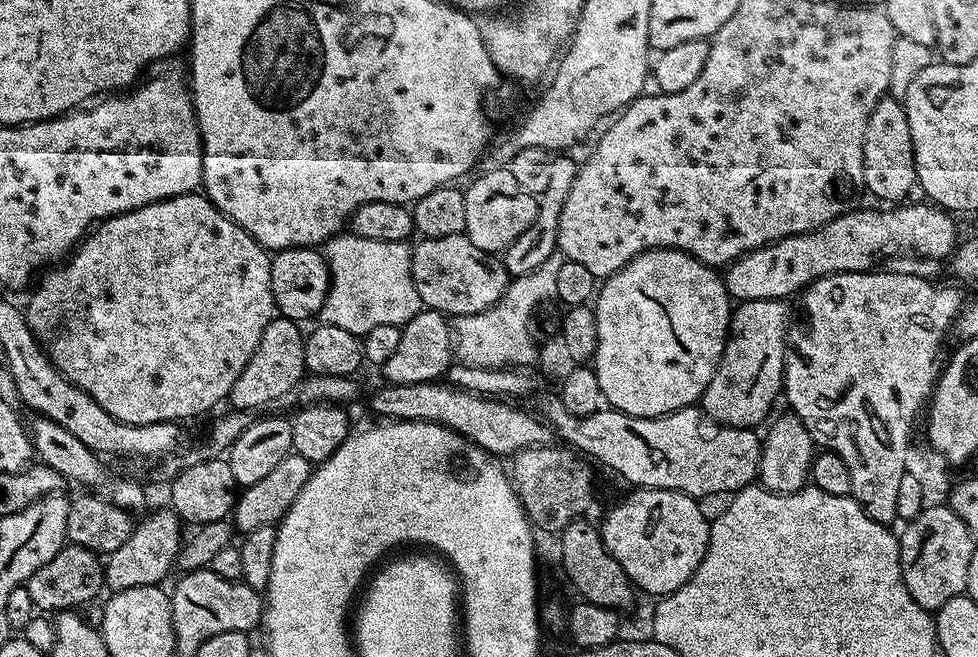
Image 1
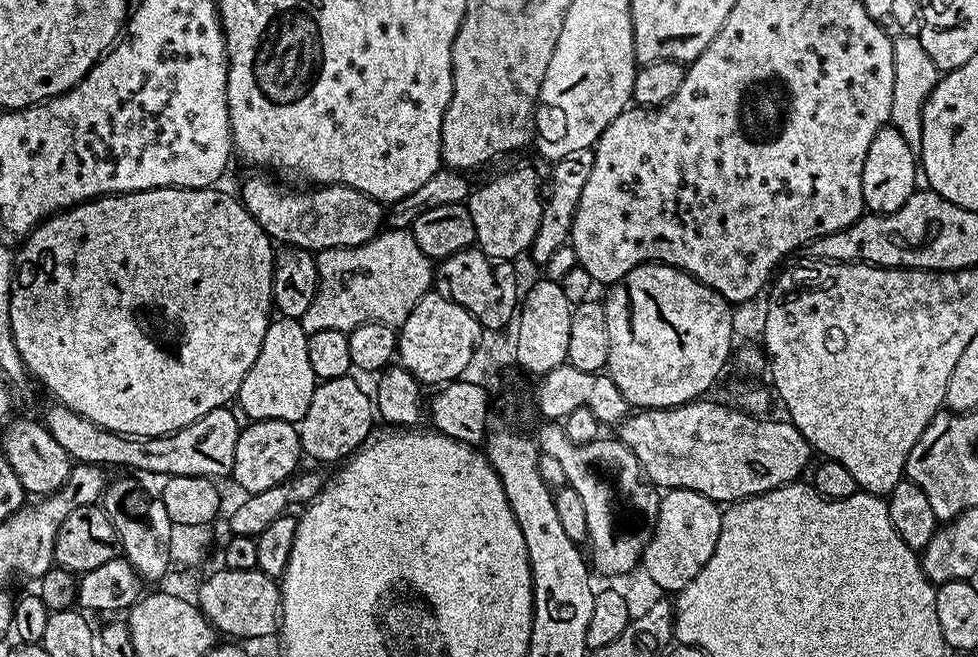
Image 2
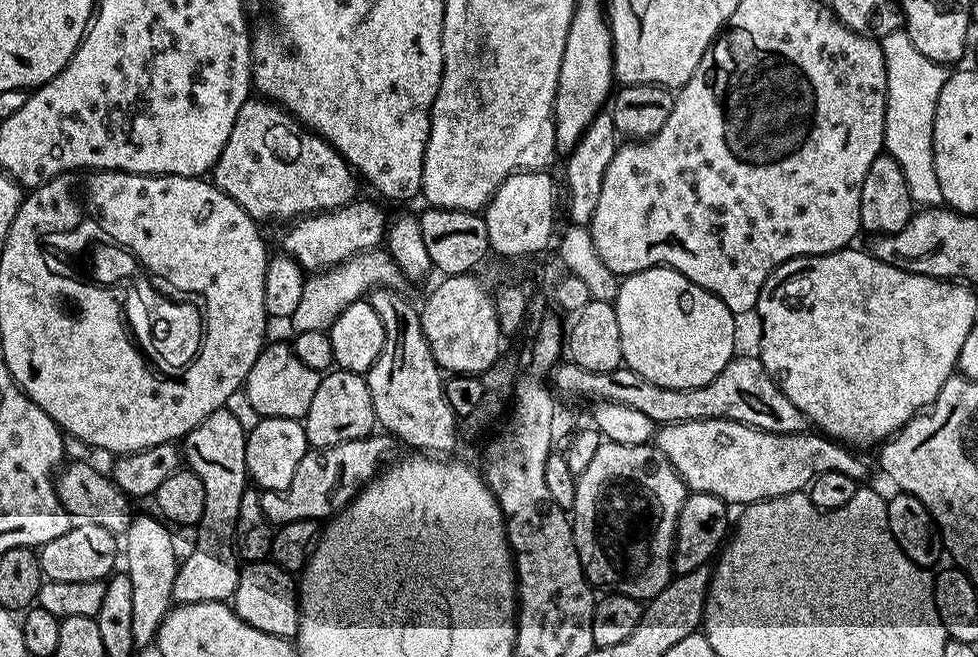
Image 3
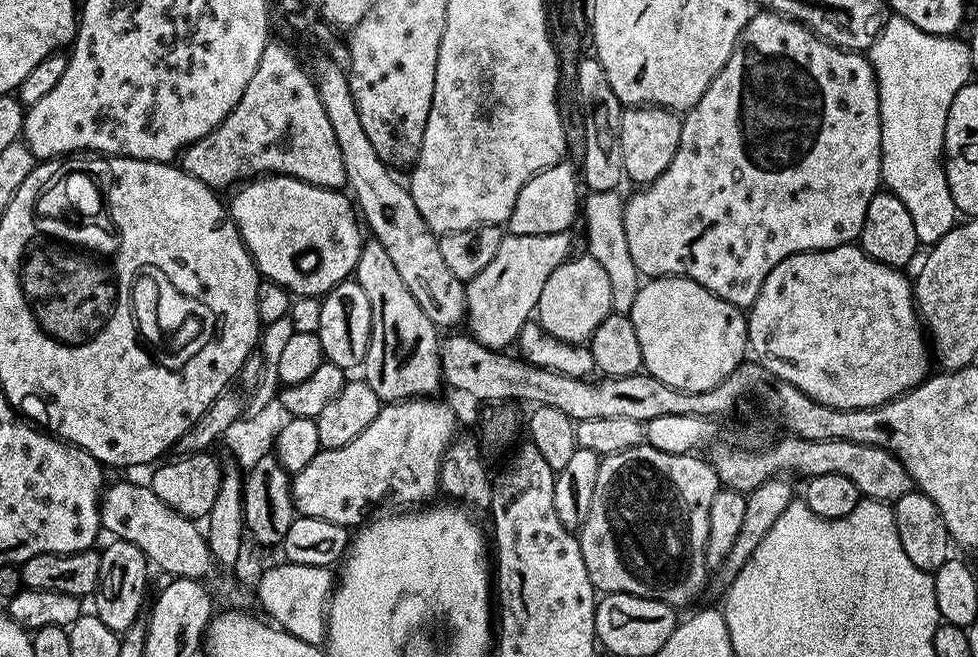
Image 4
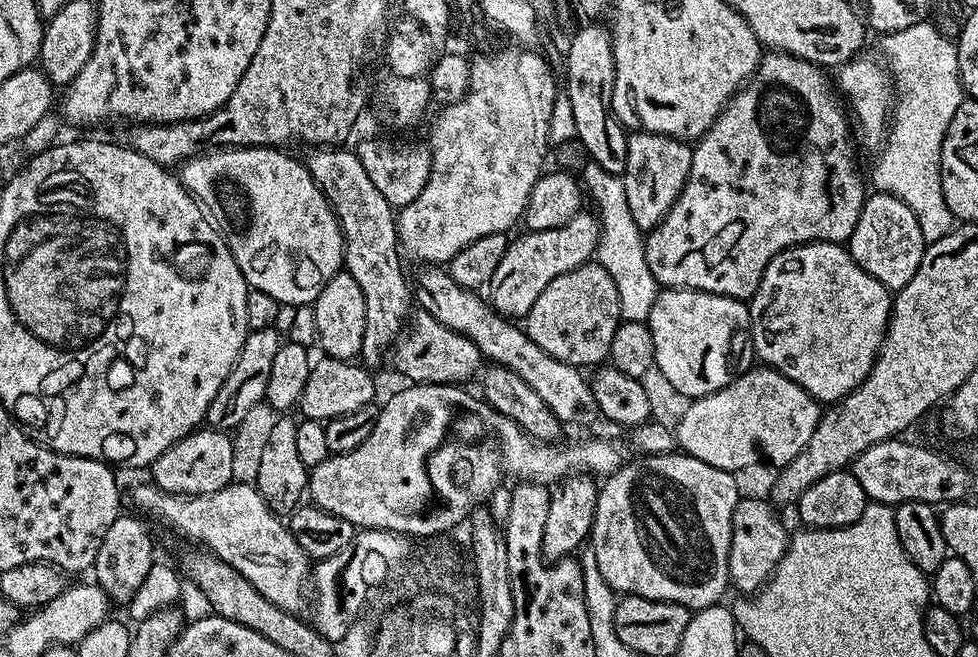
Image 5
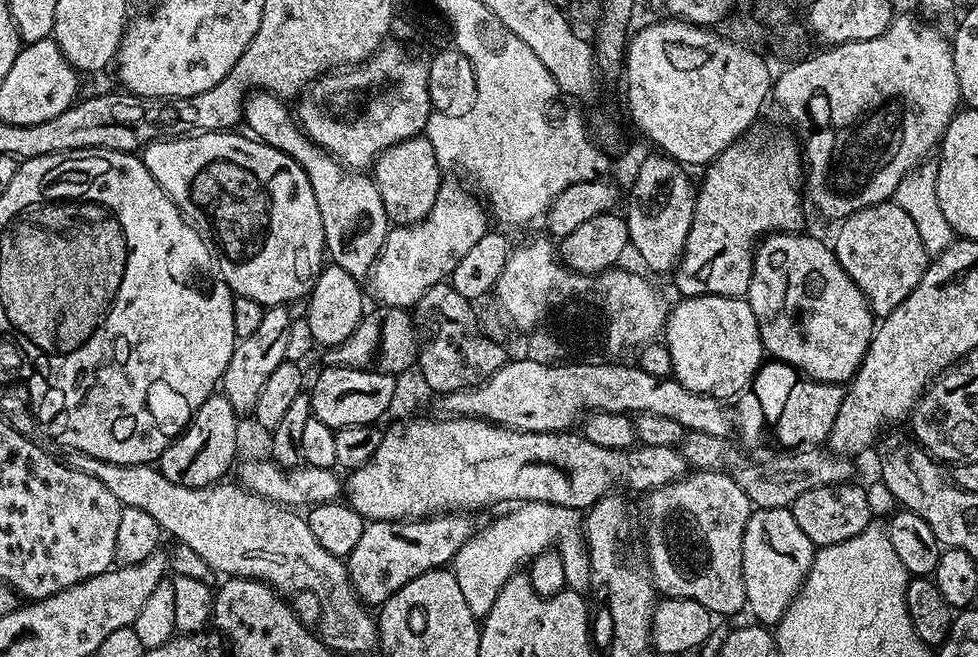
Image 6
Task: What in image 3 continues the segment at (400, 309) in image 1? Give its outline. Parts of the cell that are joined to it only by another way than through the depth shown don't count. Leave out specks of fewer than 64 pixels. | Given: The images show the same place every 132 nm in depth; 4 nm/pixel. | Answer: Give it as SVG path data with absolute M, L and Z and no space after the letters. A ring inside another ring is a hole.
M386 250L359 252L334 268L325 268L309 275L302 286L302 298L298 301L298 310L290 318L293 333L306 330L327 332L332 323L354 302L365 299L378 288L399 289L402 284L400 268L392 261L392 255Z

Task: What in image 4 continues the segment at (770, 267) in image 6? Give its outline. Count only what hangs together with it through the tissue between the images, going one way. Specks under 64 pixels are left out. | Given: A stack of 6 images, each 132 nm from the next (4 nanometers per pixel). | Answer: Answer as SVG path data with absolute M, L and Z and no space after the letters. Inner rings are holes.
M855 243L843 244L837 248L822 248L819 252L795 252L793 256L787 256L785 260L778 262L778 266L774 266L774 270L770 270L766 282L762 282L758 298L747 313L748 347L751 355L756 355L753 357L767 370L769 376L790 382L790 386L802 390L802 394L831 408L876 408L879 404L892 403L911 388L920 385L930 372L930 344L922 335L922 321L916 310L913 281L909 278L907 280L904 275L903 271L871 260Z

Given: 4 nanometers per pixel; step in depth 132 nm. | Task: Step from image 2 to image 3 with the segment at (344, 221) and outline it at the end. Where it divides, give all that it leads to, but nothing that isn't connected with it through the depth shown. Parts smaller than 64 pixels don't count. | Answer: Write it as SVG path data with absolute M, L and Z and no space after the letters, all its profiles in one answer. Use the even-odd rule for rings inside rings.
M250 98L242 110L238 110L238 118L234 118L234 130L230 130L230 138L226 146L222 146L222 154L214 169L214 183L257 222L295 222L306 216L315 216L317 212L333 212L344 208L358 196L357 177L335 148L305 128L296 117L288 115L279 104L263 98Z

